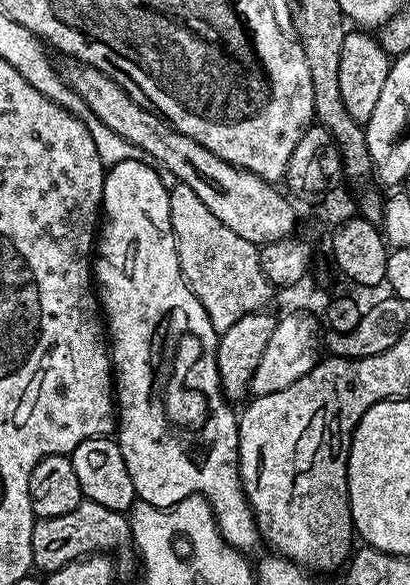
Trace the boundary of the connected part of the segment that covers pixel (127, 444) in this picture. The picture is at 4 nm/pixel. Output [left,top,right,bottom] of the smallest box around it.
[94,158,261,552]

